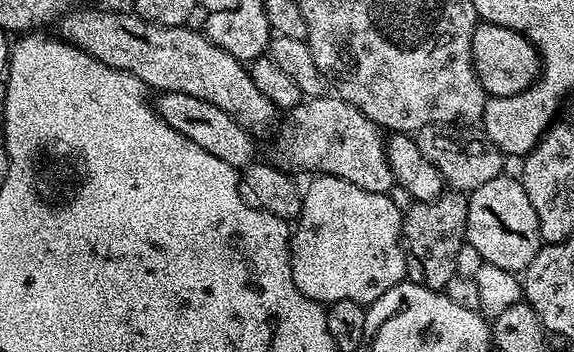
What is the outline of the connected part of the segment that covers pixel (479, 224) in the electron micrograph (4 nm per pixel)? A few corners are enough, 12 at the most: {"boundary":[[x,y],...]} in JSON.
{"boundary":[[521,179],[469,193],[465,243],[525,273],[544,241]]}

